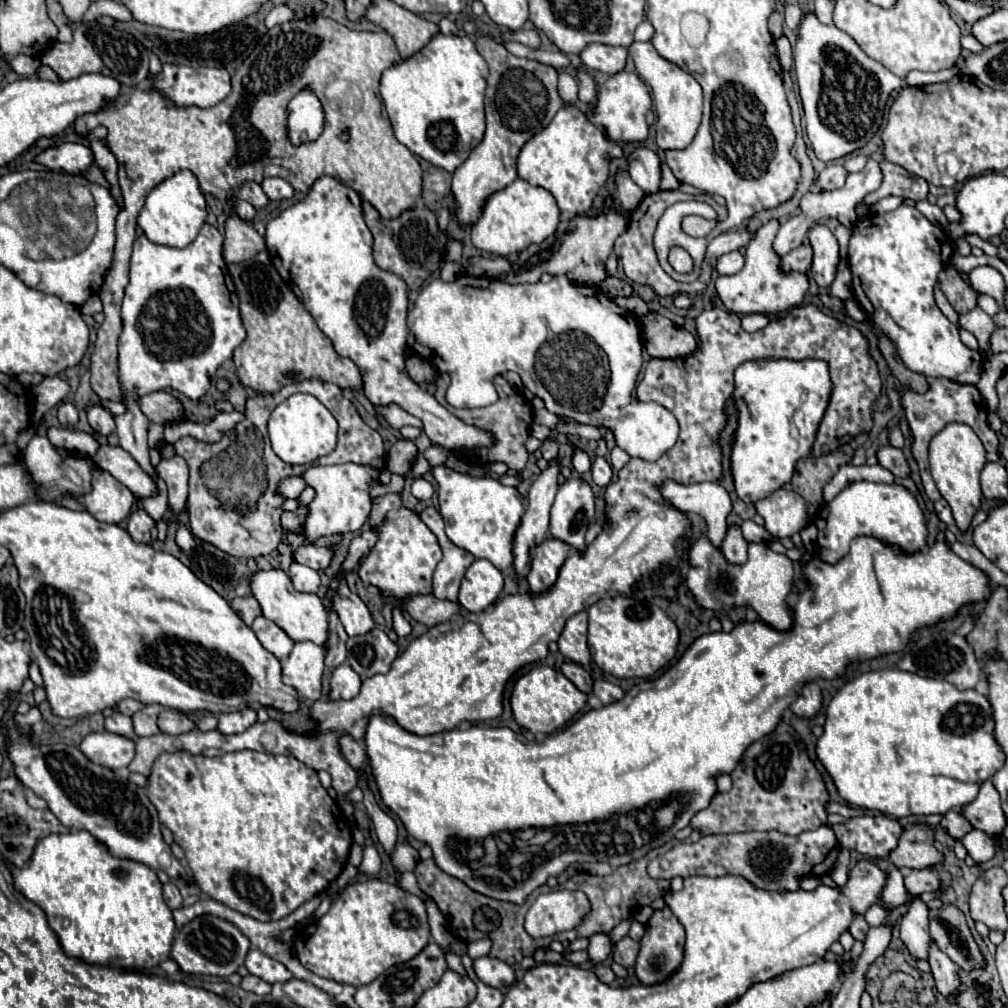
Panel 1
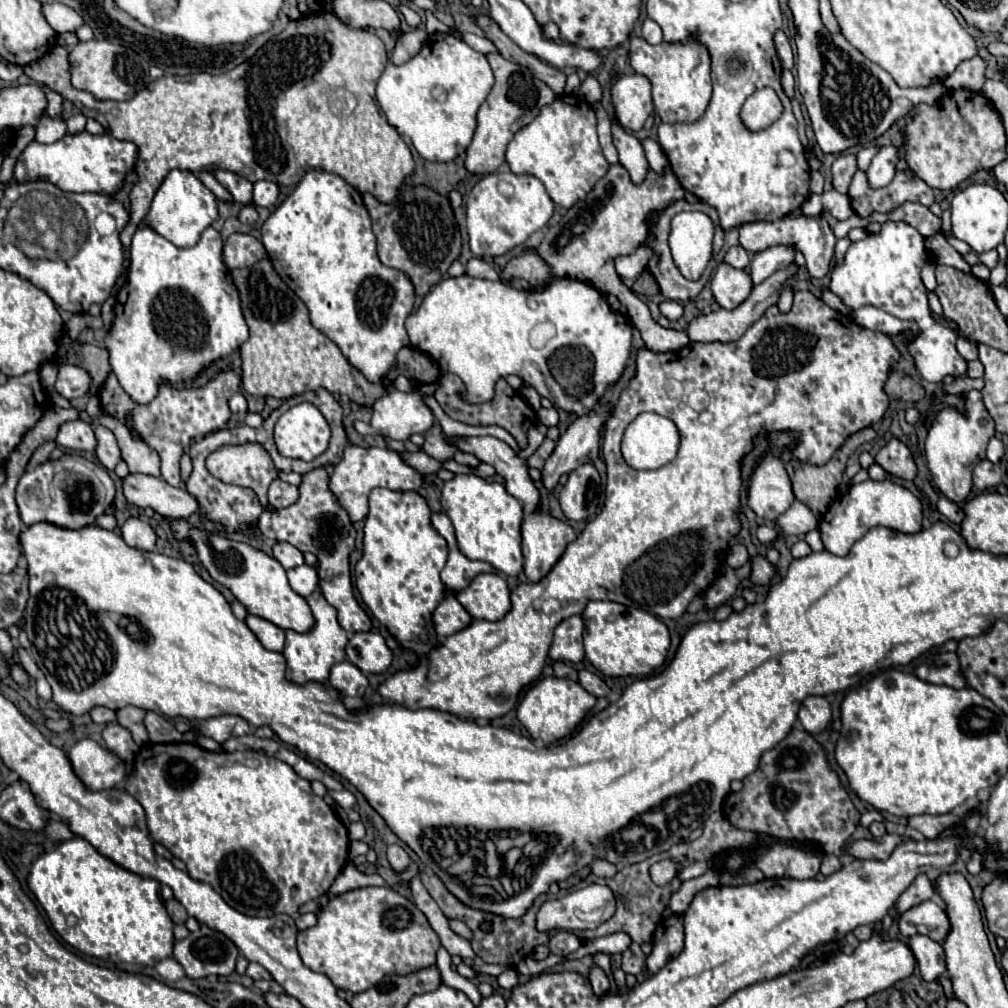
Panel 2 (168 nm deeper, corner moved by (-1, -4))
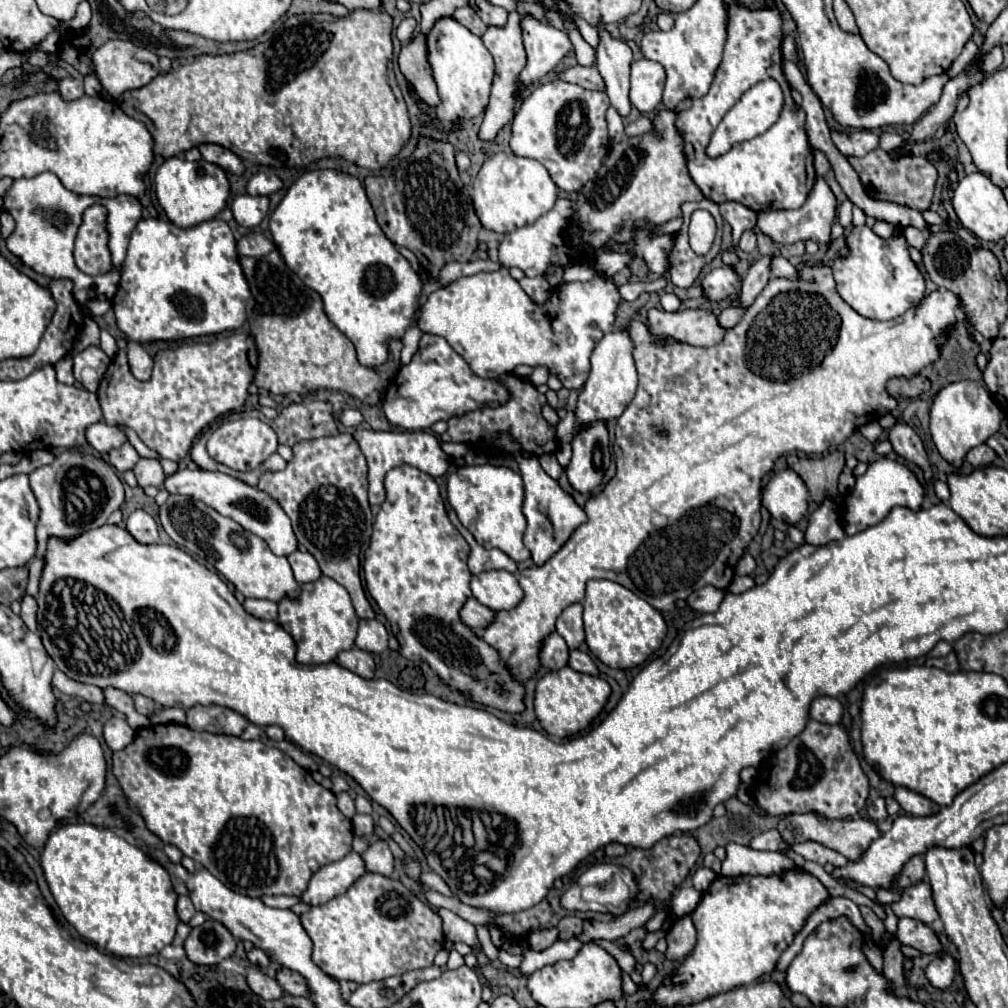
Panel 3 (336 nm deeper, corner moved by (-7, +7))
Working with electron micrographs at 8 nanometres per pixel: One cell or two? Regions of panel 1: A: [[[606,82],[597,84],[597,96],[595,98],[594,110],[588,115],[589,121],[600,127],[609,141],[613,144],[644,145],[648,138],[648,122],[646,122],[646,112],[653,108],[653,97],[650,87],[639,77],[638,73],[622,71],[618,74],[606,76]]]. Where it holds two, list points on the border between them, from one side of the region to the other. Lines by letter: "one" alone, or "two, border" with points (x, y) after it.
A: one

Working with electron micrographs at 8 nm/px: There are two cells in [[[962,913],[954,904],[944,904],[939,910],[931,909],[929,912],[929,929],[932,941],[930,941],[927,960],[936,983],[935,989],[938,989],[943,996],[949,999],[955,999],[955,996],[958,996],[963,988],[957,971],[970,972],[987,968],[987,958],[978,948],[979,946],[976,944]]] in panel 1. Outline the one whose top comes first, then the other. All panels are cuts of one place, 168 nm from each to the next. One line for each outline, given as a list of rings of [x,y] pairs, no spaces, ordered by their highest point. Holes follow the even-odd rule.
[[[944,904],[939,910],[931,909],[929,912],[929,929],[932,941],[940,947],[942,952],[945,952],[952,962],[959,966],[961,971],[970,972],[985,969],[987,968],[987,958],[982,953],[982,950],[978,948],[979,946],[976,944],[976,940],[974,940],[974,936],[970,932],[971,930],[968,928],[962,913],[954,904]]]
[[[930,941],[927,960],[936,983],[935,989],[946,998],[955,999],[963,988],[957,973],[960,970],[959,966],[952,962],[933,941]]]

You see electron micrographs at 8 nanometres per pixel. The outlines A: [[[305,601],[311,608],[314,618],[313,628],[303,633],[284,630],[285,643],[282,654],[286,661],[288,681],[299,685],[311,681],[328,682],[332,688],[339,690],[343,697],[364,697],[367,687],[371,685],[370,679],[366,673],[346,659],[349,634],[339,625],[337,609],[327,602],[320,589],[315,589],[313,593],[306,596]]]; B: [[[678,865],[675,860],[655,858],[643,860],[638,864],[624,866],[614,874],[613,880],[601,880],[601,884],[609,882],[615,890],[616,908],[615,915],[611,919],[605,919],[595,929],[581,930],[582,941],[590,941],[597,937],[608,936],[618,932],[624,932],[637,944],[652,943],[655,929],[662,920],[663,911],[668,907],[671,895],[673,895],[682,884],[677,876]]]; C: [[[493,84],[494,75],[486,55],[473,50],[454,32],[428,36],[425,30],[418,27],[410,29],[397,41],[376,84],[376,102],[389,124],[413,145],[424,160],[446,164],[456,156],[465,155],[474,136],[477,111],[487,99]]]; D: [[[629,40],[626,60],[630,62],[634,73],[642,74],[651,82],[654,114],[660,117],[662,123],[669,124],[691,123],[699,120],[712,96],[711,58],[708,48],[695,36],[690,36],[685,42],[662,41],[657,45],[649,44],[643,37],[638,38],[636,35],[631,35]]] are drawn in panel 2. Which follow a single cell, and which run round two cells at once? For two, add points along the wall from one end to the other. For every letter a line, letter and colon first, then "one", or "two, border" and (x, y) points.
A: two, border (345, 659), (338, 661), (329, 670), (327, 681)
B: two, border (655, 860), (649, 867), (649, 876), (656, 884), (662, 886), (676, 876)
C: two, border (429, 36), (420, 49), (405, 63), (397, 65), (389, 61)
D: one

